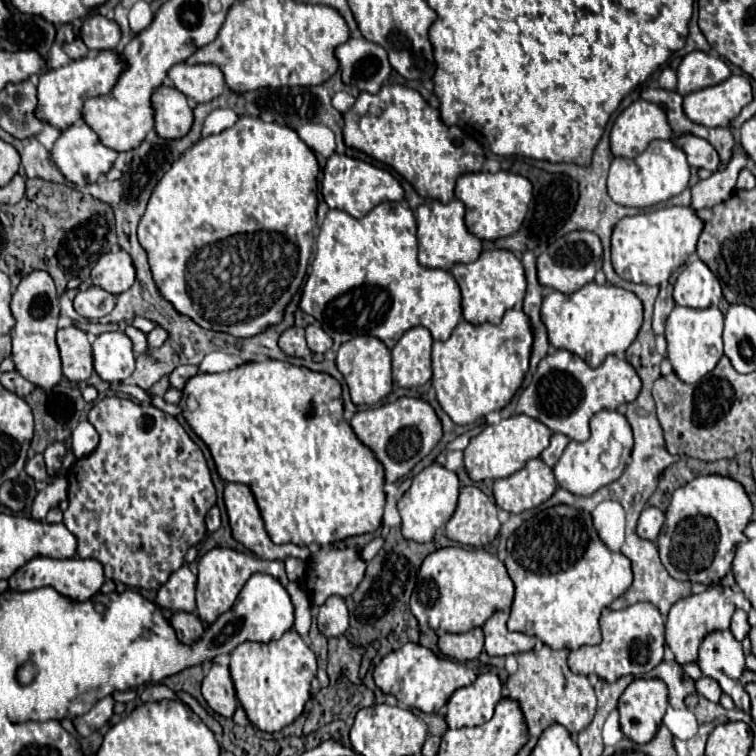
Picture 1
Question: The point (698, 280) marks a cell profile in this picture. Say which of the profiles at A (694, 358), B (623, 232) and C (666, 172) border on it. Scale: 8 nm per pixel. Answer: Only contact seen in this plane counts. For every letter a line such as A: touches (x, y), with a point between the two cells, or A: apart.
A: touches (696, 308)
B: touches (683, 264)
C: apart

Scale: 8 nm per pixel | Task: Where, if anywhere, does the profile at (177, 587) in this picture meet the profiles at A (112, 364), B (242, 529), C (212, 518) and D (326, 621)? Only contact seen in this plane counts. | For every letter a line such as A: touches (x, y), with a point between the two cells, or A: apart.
A: apart
B: apart
C: apart
D: apart

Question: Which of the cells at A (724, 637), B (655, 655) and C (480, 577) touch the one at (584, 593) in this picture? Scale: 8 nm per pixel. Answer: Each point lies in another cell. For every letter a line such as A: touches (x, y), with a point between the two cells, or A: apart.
A: apart
B: touches (599, 629)
C: touches (512, 583)

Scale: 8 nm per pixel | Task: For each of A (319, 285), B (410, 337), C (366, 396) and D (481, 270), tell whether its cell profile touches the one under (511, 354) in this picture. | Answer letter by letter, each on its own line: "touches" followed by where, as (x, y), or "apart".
A: touches (450, 335)
B: touches (430, 361)
C: apart
D: touches (490, 322)

